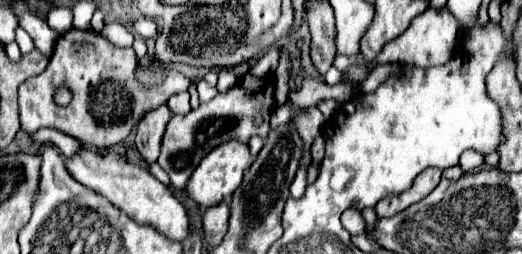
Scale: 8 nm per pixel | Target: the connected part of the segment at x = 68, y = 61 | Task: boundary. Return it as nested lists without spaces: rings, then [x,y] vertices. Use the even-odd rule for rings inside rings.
[[[80,30],[80,50],[76,40],[58,40],[48,68],[20,86],[20,128],[28,134],[40,128],[54,128],[94,148],[124,144],[144,114],[164,104],[172,94],[186,92],[192,84],[178,70],[170,70],[160,86],[146,88],[136,76],[136,66],[136,52],[132,48],[116,48],[94,30]],[[60,84],[68,84],[74,94],[66,108],[56,106],[52,100]]]

